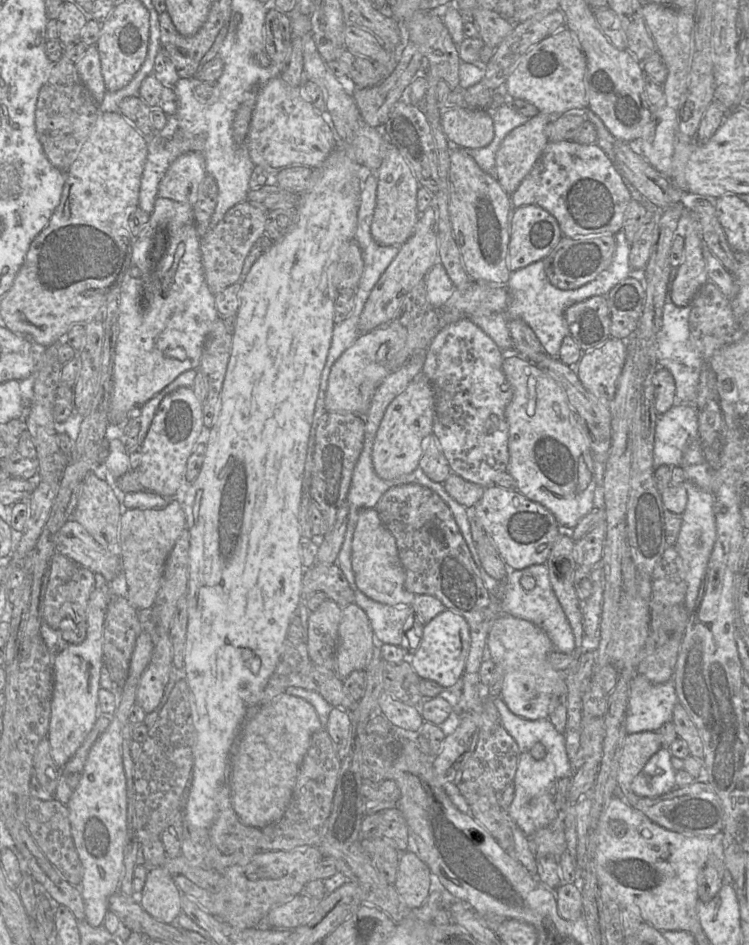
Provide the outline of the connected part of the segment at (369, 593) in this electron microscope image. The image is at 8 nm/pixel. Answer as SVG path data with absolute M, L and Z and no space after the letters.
M366 508L359 513L352 540L351 560L355 583L367 597L395 607L411 607L415 594L405 588L406 574L395 537L383 524L376 508Z

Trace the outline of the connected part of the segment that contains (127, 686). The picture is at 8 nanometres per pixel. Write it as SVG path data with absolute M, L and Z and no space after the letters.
M142 632L136 639L131 655L127 680L122 689L122 699L107 729L91 747L81 779L67 803L71 834L79 855L83 877L79 889L84 902L85 920L99 927L109 911L108 899L119 891L123 877L124 850L128 843L127 786L122 760L121 730L129 722L131 709L142 673L148 667L153 652L150 634Z

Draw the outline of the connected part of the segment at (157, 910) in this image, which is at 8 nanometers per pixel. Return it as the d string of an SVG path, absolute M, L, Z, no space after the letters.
M163 867L148 868L145 885L137 896L142 908L154 919L165 924L176 924L182 913L182 894L170 874Z

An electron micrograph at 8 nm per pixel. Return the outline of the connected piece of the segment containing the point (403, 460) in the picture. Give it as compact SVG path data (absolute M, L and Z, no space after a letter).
M422 375L414 378L390 402L376 432L371 453L374 471L381 479L395 479L418 467L425 438L433 433L434 403L433 389Z

